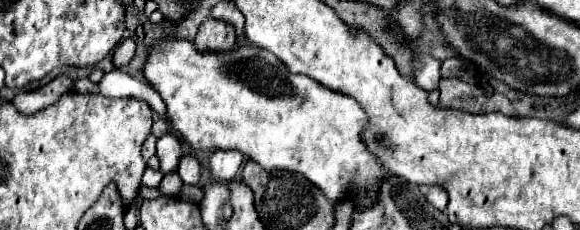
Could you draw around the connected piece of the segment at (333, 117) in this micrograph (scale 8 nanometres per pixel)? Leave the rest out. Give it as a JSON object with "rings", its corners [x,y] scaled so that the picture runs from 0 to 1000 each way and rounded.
{"rings":[[[283,157],[279,174],[262,174],[252,209],[252,270],[245,287],[245,330],[252,339],[252,357],[276,409],[276,426],[283,435],[286,452],[286,530],[297,548],[297,565],[303,574],[303,591],[321,617],[321,635],[331,652],[331,661],[355,661],[355,652],[410,652],[417,661],[428,696],[438,696],[441,713],[448,713],[455,739],[503,739],[503,748],[517,748],[521,765],[528,765],[541,809],[548,809],[562,861],[576,887],[590,861],[593,843],[593,817],[600,809],[600,791],[607,791],[607,843],[614,852],[617,835],[628,835],[631,817],[634,826],[648,826],[655,783],[666,765],[666,739],[659,730],[659,713],[638,678],[621,609],[621,565],[628,557],[631,539],[631,496],[624,487],[624,470],[617,461],[617,443],[590,400],[576,400],[572,383],[562,383],[555,365],[548,365],[545,348],[531,339],[531,330],[521,330],[521,322],[503,322],[503,313],[493,313],[490,287],[483,287],[483,270],[476,270],[472,243],[466,243],[466,226],[459,217],[448,217],[448,209],[438,209],[438,200],[417,200],[417,209],[407,209],[407,217],[393,217],[393,226],[341,226],[341,209],[334,209],[331,183],[324,174],[310,174],[303,157]]]}

